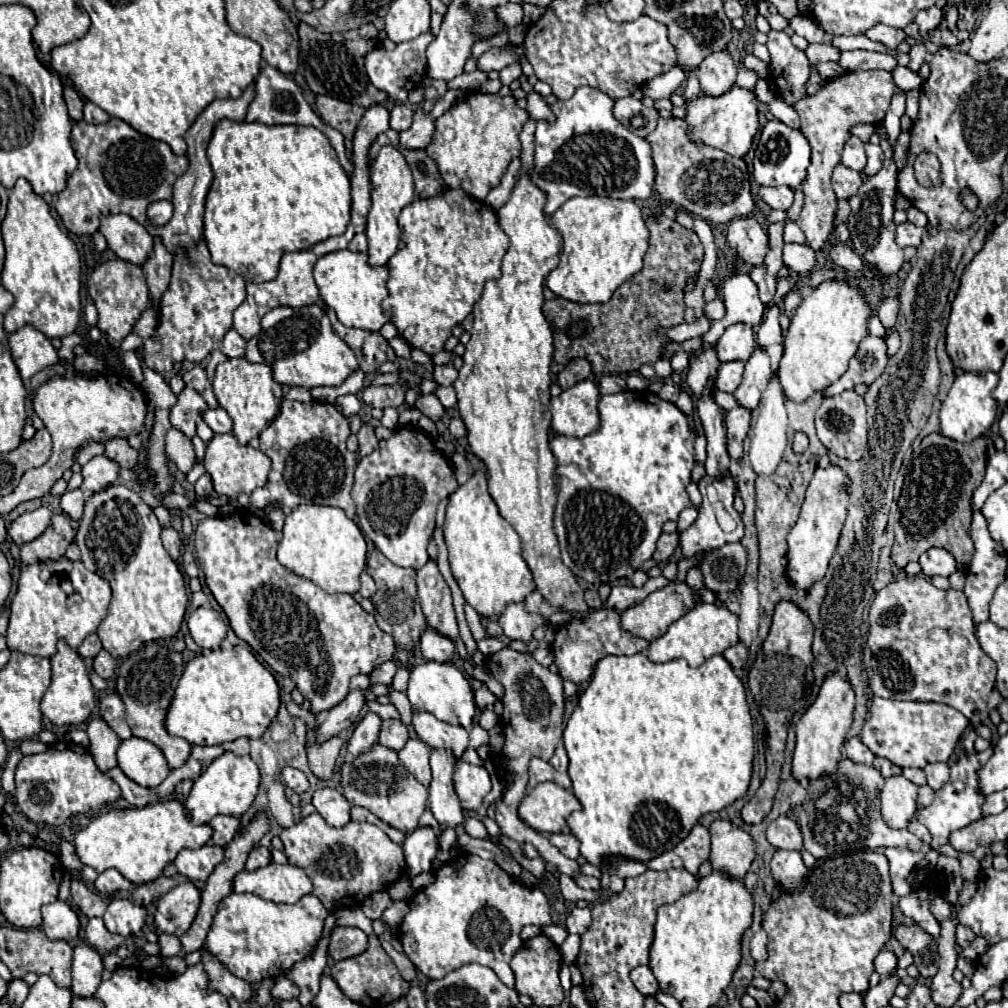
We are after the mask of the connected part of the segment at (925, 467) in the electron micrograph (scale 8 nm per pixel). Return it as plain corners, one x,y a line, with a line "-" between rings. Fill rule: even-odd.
930,434
914,450
904,478
902,496
898,500
900,518
894,524
896,542
892,546
892,560
896,566
904,568
908,562
918,560
928,548
938,546
956,558
960,572
968,570
974,554
974,544
968,534
972,520
970,500
974,490
982,484
988,462
986,448
990,444
992,440
988,436
980,436
968,444
958,444
942,434

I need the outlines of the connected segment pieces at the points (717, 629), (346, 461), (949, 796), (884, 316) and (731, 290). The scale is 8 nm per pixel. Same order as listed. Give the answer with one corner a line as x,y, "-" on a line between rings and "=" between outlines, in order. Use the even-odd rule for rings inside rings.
698,602
686,616
682,616
678,622
674,622
664,636
650,642
646,648
646,656
650,662
670,662
674,658
684,658
692,668
698,668
708,658
722,654
726,648
734,646
738,642
738,618
728,612
728,608
716,608
714,604
=
284,398
280,406
280,414
270,422
270,426
260,434
260,450
272,460
272,470
268,474
268,482
264,488
254,490
250,494
250,510
266,508
272,502
280,502
282,506
296,508
300,504
326,504
342,508
350,518
354,518
354,500
350,498
352,482
354,482
354,468
356,468
356,454
346,448
346,438
350,436
348,418
338,412
334,404
312,400
312,402
296,402
=
992,748
984,750
984,752
976,752
976,754
964,754
958,758
956,764
952,764
950,768
950,780
948,784
944,784
940,790
936,790
936,798
930,806
922,808
916,812
916,818
918,822
922,822
930,834
932,834
932,850
940,850
942,844
948,842
948,836
950,832
954,830
960,830
964,826
968,826
970,822
976,822
982,818
982,812
980,812
980,806
982,806
982,796
978,796
976,788
978,788
978,768
982,768
982,764
986,764
986,760
990,758
990,752
=
890,296
888,300
884,300
884,302
876,308
876,314
878,314
878,318
882,320
882,324
884,324
884,328
886,328
886,334
888,334
890,328
894,326
896,316
898,316
898,310
900,310
900,298
898,298
898,296
=
734,274
728,278
722,286
722,300
726,304
726,316
720,322
714,322
714,326
702,336
706,342
704,350
710,350
712,344
718,342
718,338
724,334
724,330
736,322
756,326
762,322
764,316
764,304
758,296
758,286
750,278
750,274

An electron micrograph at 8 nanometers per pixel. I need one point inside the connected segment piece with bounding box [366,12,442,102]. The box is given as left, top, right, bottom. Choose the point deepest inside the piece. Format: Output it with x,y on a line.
396,72

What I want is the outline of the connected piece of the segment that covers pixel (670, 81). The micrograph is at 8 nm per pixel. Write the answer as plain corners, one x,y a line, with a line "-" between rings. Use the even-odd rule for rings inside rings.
674,66
670,72
662,74
662,76
656,76
654,80
650,80
646,86
644,86
644,94
654,100
658,98
670,98
672,92
678,90
678,86
686,80
686,72
680,68
680,66

